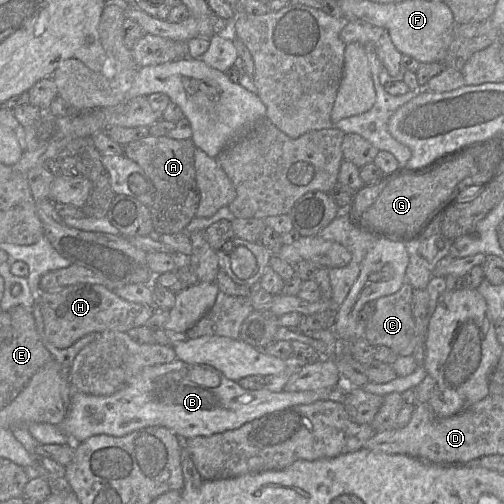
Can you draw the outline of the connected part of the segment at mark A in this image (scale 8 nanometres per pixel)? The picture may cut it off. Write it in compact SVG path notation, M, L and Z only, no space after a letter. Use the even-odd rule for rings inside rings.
M145 136L124 146L124 155L137 163L154 185L150 215L154 232L158 235L185 232L196 216L200 192L195 171L195 145L191 139L168 136Z

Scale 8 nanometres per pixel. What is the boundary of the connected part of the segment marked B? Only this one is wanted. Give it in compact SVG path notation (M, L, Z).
M176 359L171 363L145 367L112 395L97 396L74 391L69 412L57 426L73 443L99 434L121 437L150 426L166 427L186 441L196 436L212 436L238 429L255 419L292 406L340 399L345 391L343 384L338 389L299 392L271 392L266 388L249 390L226 378L219 370L215 373L204 366L189 365Z

